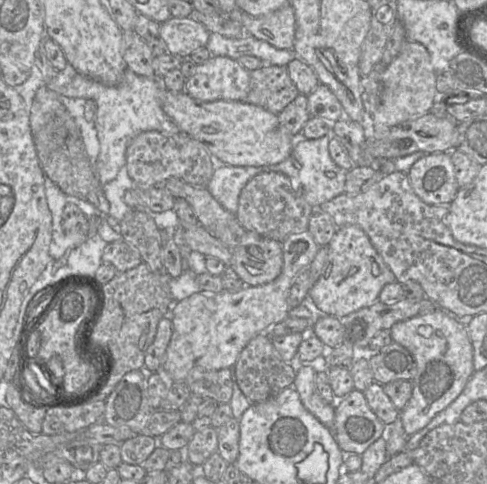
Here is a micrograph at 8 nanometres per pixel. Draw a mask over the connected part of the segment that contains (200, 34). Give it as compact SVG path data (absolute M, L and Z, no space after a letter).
M171 16L160 24L159 37L164 40L171 54L187 60L192 53L206 47L210 34L195 16Z

